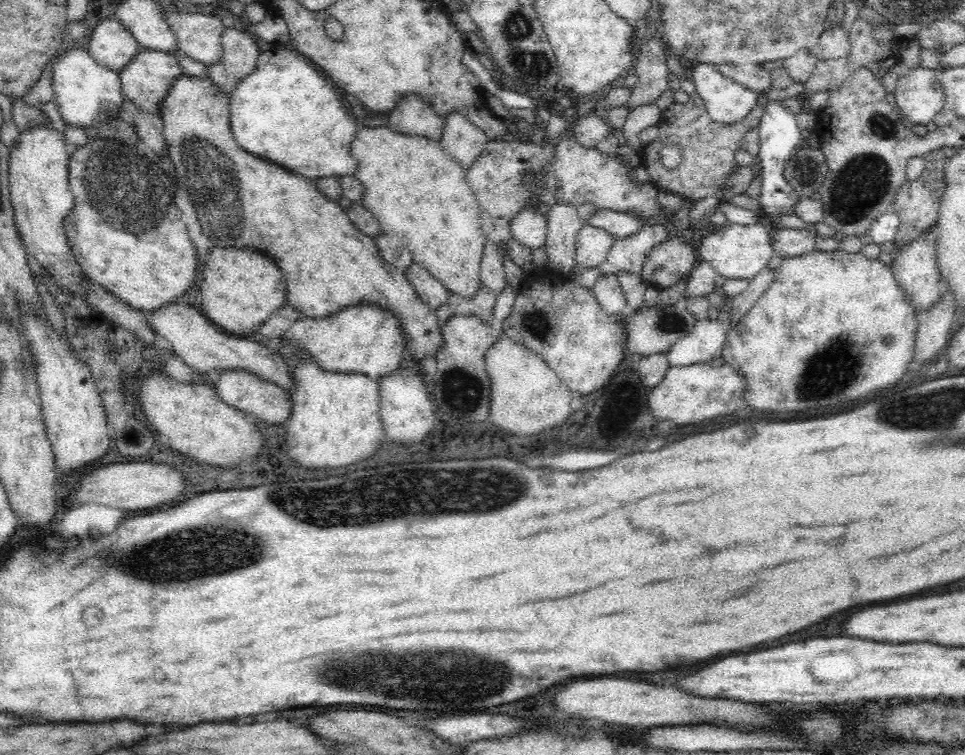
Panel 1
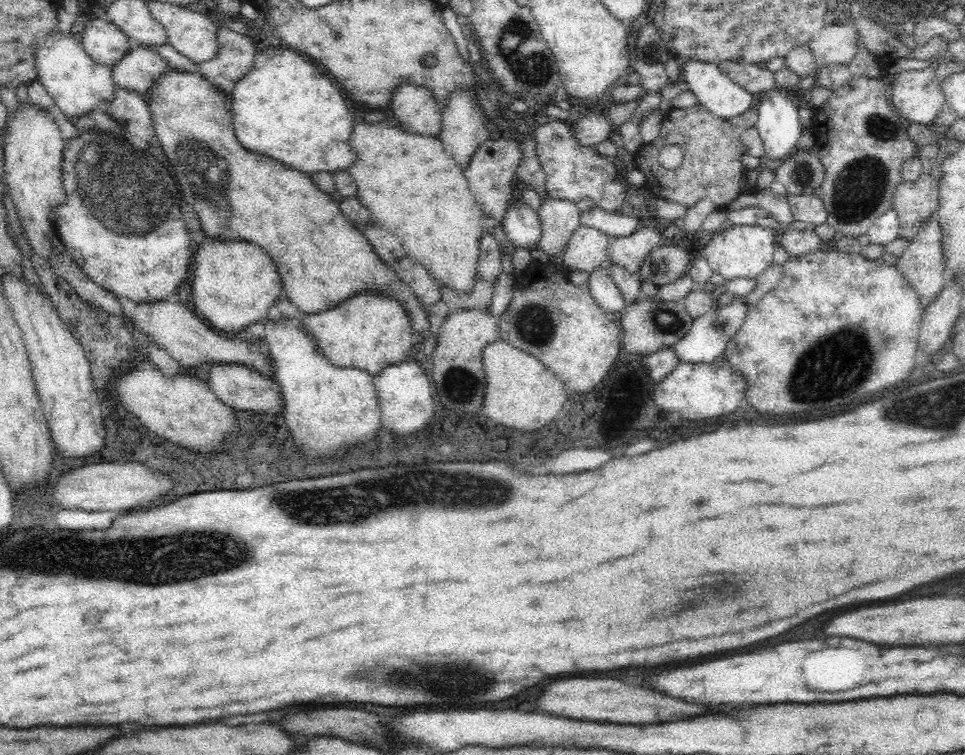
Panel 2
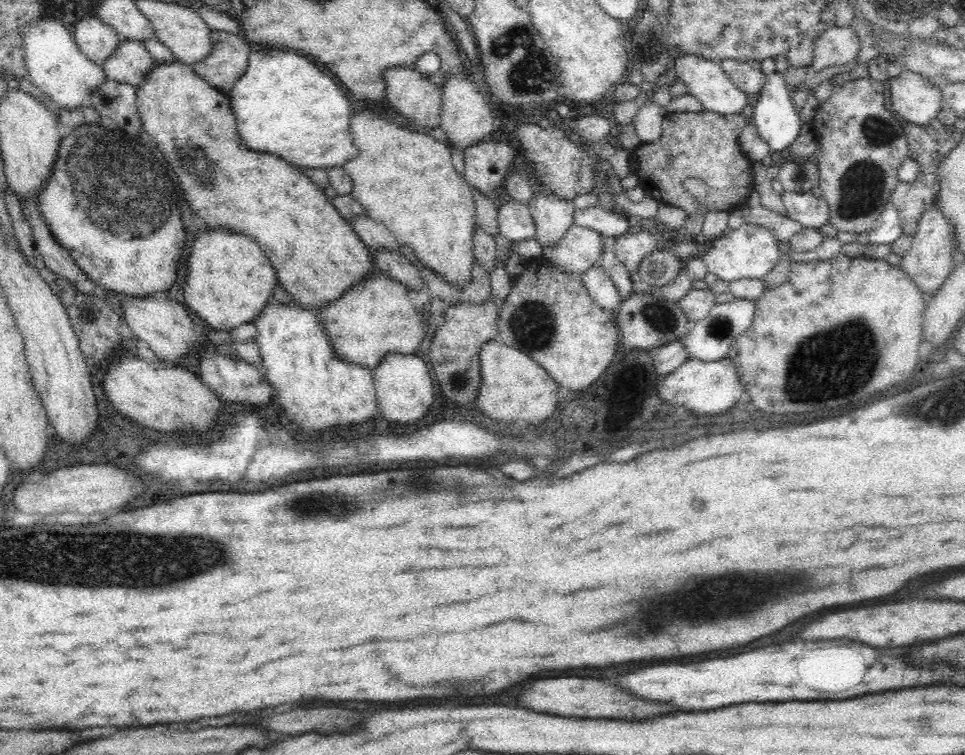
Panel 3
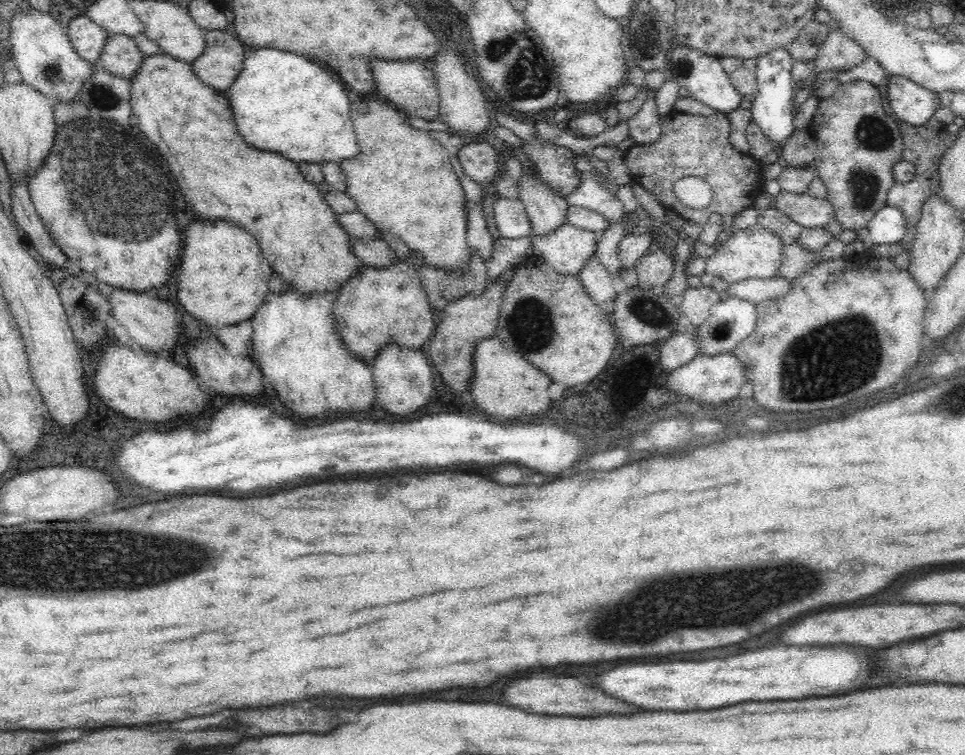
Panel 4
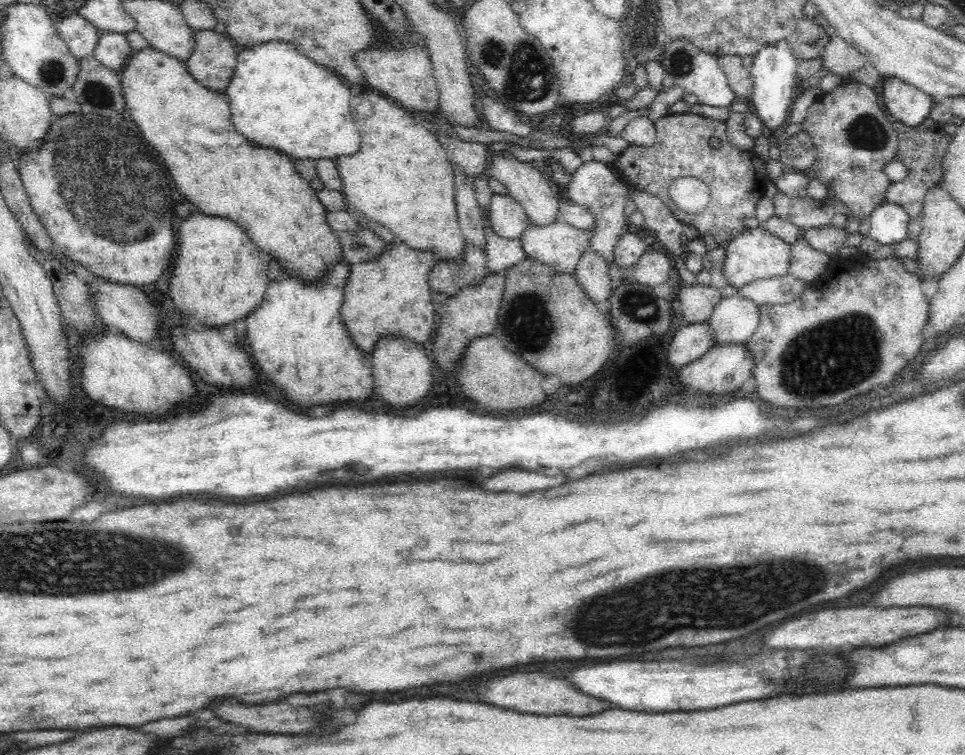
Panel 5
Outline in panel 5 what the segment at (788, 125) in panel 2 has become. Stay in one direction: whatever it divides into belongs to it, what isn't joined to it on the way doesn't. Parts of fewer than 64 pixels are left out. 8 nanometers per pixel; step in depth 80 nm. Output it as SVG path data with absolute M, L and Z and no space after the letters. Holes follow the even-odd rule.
M780 38L772 44L762 46L753 56L749 74L752 76L753 90L749 102L752 111L764 123L769 133L779 131L788 118L789 107L801 84L796 74L798 60L794 56L787 38Z

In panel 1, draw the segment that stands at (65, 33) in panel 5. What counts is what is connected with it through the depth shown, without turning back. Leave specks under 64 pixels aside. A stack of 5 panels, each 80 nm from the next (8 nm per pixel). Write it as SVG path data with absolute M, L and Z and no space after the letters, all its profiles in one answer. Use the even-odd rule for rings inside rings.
M109 18L91 22L88 49L91 57L110 70L122 70L139 50L138 41L118 19Z

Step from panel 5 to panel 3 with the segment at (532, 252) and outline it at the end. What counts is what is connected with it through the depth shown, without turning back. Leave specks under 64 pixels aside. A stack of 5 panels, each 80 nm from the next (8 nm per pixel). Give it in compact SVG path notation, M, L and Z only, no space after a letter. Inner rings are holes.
M572 226L552 246L541 246L539 259L563 273L582 275L602 256L603 235Z

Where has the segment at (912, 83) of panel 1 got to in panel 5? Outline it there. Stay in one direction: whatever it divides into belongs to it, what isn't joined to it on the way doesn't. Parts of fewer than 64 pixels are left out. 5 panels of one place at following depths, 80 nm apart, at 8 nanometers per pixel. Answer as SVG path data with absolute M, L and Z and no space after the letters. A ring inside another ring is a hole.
M894 77L886 78L882 96L887 113L908 126L918 126L926 121L935 100Z

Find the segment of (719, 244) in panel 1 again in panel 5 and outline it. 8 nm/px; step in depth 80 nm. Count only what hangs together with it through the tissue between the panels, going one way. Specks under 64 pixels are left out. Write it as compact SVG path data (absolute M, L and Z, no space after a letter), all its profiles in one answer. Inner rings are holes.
M750 228L738 233L724 245L726 258L723 271L728 282L736 288L746 286L755 280L784 276L790 268L790 244L784 239L759 228Z

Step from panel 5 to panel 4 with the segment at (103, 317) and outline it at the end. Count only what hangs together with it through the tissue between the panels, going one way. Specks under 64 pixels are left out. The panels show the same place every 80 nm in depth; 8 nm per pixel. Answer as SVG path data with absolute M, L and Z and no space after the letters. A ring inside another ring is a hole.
M115 288L106 298L110 305L110 317L116 323L122 324L130 338L133 338L143 350L155 352L164 358L172 358L172 350L178 346L178 342L184 336L184 328L180 325L181 310L166 302L158 300L150 292L138 292L137 290L126 290L125 288Z

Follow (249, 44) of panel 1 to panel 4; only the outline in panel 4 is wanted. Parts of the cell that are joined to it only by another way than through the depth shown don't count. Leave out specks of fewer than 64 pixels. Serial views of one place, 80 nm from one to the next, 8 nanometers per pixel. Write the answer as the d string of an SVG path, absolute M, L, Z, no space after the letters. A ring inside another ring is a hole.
M204 29L204 50L190 66L204 85L225 92L240 74L245 51L232 31Z

